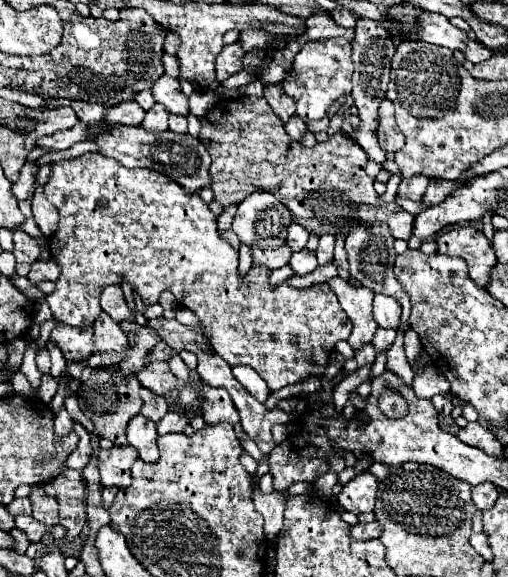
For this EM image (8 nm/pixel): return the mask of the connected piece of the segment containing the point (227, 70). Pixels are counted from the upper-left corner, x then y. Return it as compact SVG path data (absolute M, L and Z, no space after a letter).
M239 43L233 45L225 45L225 49L217 55L215 61L215 71L217 71L217 81L223 83L227 77L231 77L233 73L243 69L243 51Z

